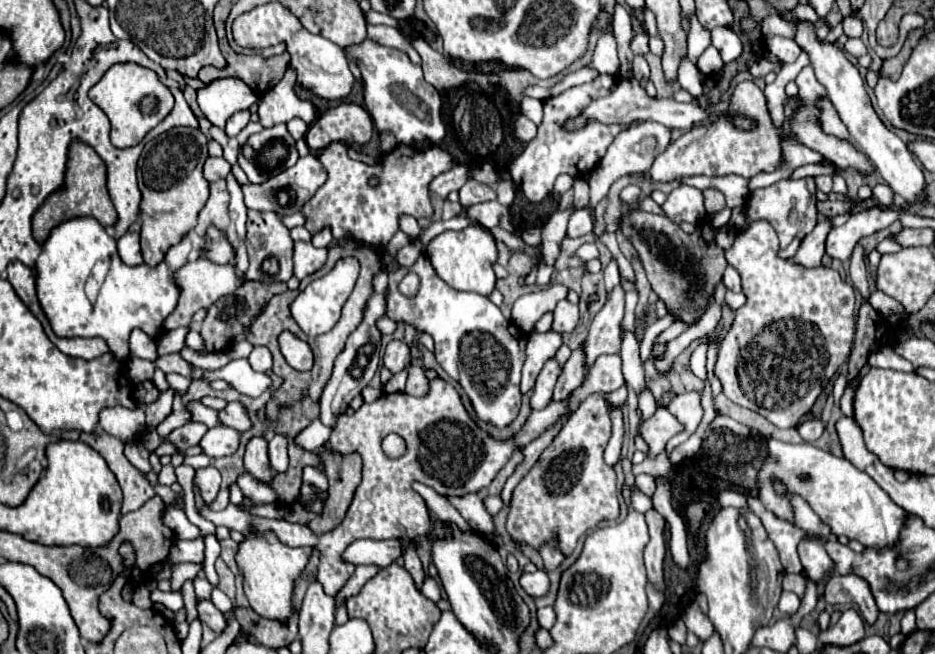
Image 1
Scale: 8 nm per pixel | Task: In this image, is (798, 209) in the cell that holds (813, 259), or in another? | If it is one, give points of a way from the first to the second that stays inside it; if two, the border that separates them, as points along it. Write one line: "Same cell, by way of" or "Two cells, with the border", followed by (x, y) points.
Two cells, with the border (792, 259), (797, 253), (803, 238), (809, 232), (812, 232), (818, 223)

